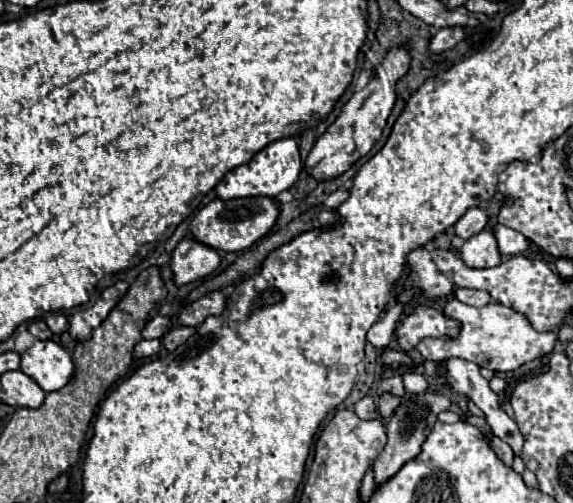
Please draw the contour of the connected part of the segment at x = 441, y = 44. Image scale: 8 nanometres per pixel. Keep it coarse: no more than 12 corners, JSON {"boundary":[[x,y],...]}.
{"boundary":[[444,27],[430,39],[430,53],[444,53],[464,37],[462,27]]}

